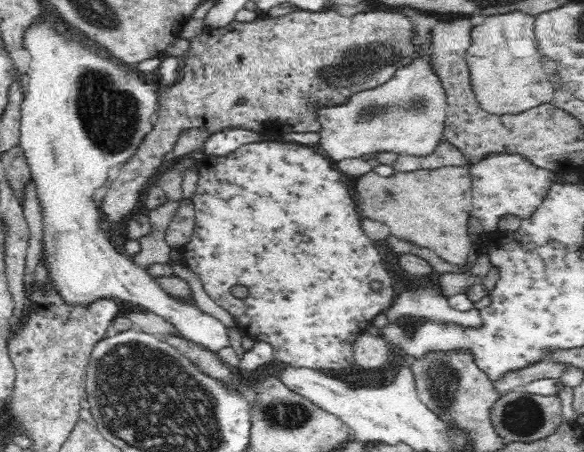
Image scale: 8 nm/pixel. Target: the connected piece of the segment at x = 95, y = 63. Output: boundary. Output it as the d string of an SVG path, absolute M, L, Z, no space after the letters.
M40 25L37 30L33 30L31 34L27 34L27 48L31 50L31 68L29 68L29 84L27 86L27 91L23 95L23 104L21 104L21 126L20 126L20 147L24 154L24 159L26 160L29 176L31 178L31 184L35 186L35 196L37 196L37 204L41 208L41 252L39 252L39 264L41 268L45 270L47 274L48 286L51 291L56 295L60 296L60 301L68 307L71 308L89 308L92 304L101 302L101 300L112 300L113 302L123 302L123 304L140 304L145 306L147 310L157 313L165 319L175 323L177 328L179 328L180 336L185 339L189 339L206 349L217 352L220 348L229 345L227 337L227 328L223 323L219 322L217 319L205 314L196 306L191 306L190 304L183 304L182 302L177 302L172 298L169 298L163 289L159 287L159 284L155 280L151 280L151 277L145 272L145 269L139 266L132 258L127 258L123 254L117 252L113 240L109 238L109 231L105 230L104 220L105 216L101 212L101 202L95 198L95 192L99 188L104 188L109 185L109 172L119 168L121 164L125 164L131 160L131 156L137 152L143 140L150 134L151 130L154 128L154 121L156 119L156 113L158 112L158 96L157 89L160 87L156 83L147 83L147 76L139 76L139 72L134 72L131 69L119 69L115 65L97 58L95 55L89 54L82 50L82 48L75 47L74 44L67 44L60 40L58 36L52 34L51 29L47 25Z

